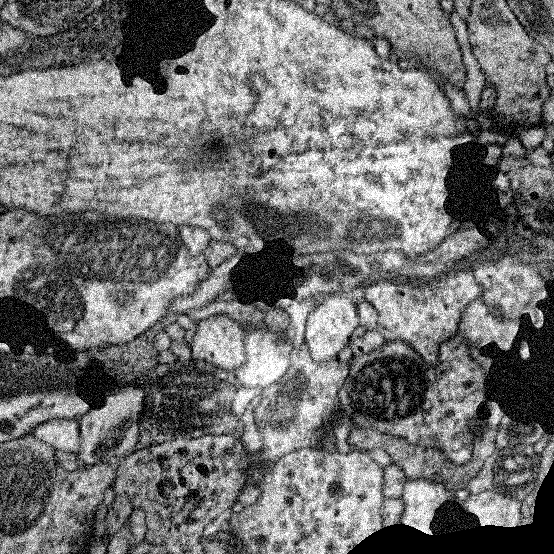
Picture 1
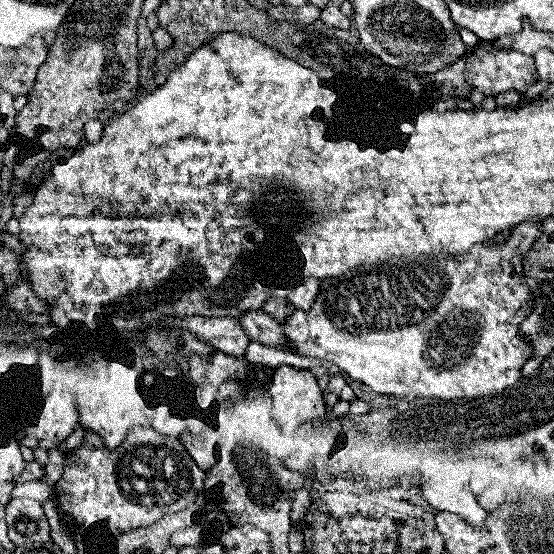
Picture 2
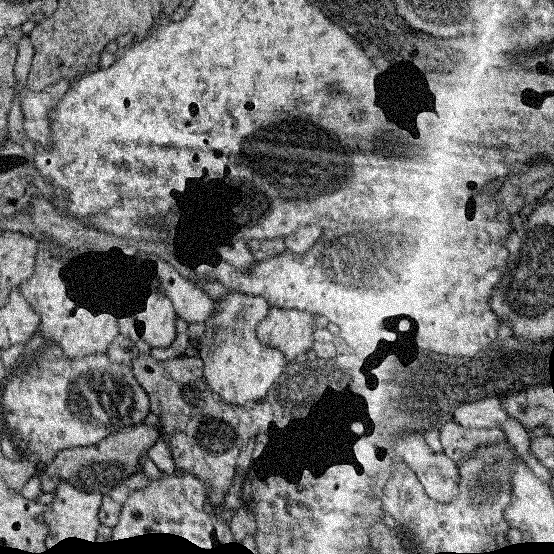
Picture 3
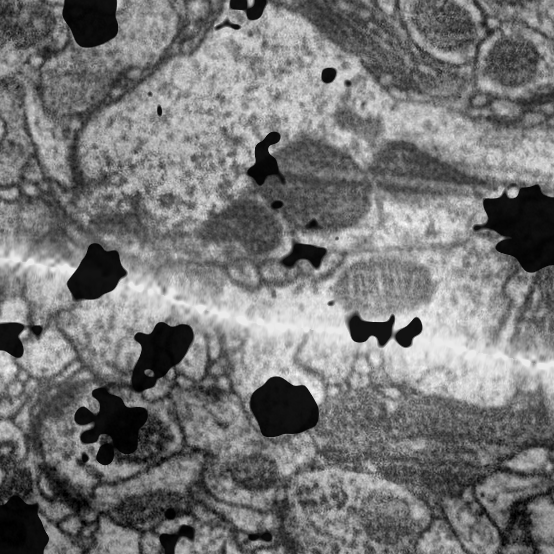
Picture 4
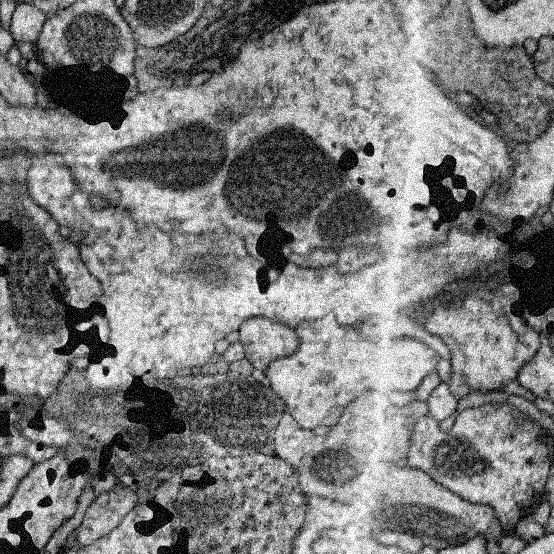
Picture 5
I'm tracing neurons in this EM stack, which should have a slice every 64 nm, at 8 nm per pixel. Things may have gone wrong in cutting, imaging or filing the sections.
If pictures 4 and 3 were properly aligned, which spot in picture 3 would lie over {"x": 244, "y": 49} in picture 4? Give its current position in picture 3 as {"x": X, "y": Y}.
{"x": 233, "y": 20}

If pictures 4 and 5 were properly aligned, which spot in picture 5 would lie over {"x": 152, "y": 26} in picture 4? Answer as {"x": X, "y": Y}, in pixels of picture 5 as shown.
{"x": 449, "y": 47}

